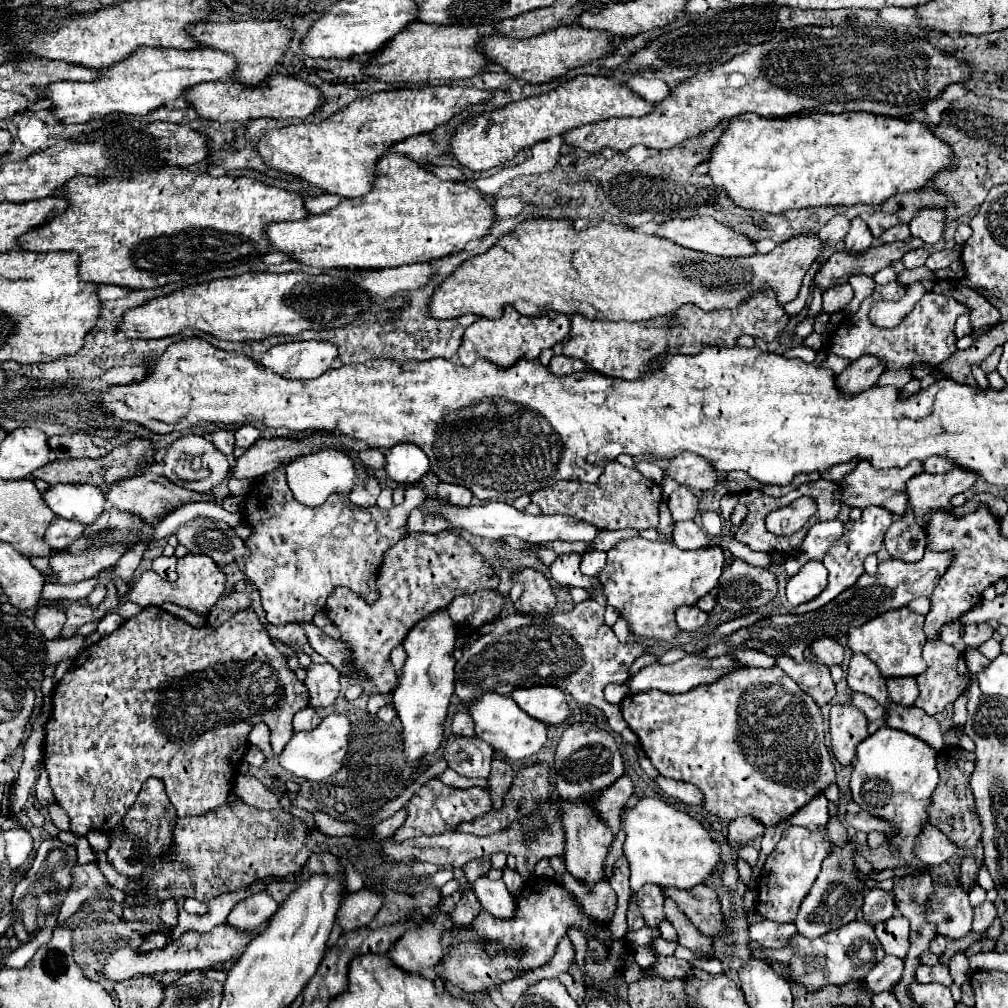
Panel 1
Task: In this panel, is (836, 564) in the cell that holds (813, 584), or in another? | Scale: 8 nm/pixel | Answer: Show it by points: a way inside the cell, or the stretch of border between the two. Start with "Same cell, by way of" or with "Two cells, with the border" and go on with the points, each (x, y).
Two cells, with the border (793, 607), (810, 603), (827, 587), (828, 570), (822, 563)

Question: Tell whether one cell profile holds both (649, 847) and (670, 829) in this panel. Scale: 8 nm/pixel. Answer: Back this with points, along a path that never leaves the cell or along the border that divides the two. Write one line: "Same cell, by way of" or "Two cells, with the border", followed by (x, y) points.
Same cell, by way of (664, 845)

